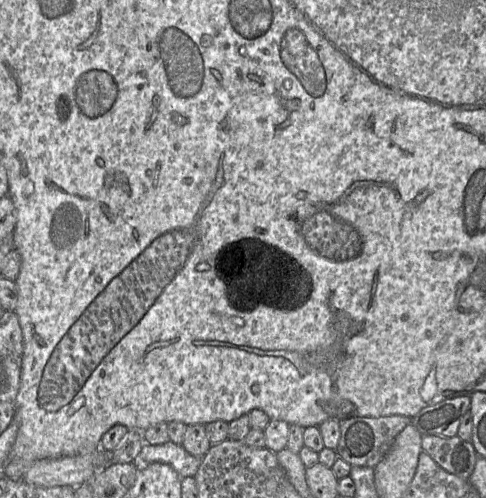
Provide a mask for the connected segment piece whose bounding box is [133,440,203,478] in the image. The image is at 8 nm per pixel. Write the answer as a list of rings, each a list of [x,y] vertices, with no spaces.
[[[144,440],[144,445],[133,462],[165,463],[170,465],[182,478],[194,477],[203,457],[188,453],[182,445],[168,441],[164,444],[152,445]]]

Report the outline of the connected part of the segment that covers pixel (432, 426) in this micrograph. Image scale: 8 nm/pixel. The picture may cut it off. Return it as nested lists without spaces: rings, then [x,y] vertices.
[[[458,396],[423,408],[411,419],[421,435],[454,437],[463,415],[470,409],[469,396]]]

